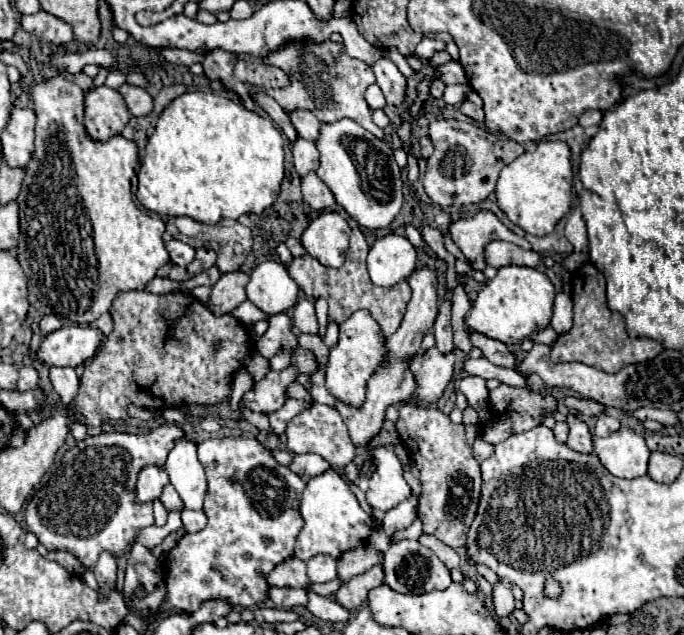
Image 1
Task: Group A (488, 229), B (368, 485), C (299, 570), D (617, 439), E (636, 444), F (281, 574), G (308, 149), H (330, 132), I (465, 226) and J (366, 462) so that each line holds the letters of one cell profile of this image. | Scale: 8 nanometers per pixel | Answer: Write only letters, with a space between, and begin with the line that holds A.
A I
B J
C F
D E
G
H

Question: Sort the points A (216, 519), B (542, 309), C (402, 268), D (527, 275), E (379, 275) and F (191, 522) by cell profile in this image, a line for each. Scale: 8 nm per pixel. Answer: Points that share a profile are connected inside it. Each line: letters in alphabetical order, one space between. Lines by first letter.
A
B D
C E
F

